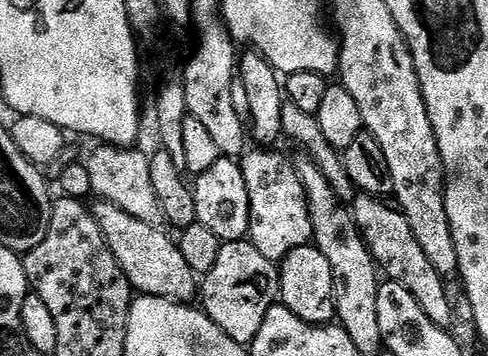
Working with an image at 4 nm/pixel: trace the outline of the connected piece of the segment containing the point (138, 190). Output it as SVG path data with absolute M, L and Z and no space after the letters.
M96 146L92 157L86 161L90 174L90 186L93 193L107 204L118 206L118 210L126 210L130 218L138 218L138 222L146 222L155 228L164 228L166 221L164 211L158 202L158 194L154 194L154 182L150 179L150 159L143 156L132 146Z

